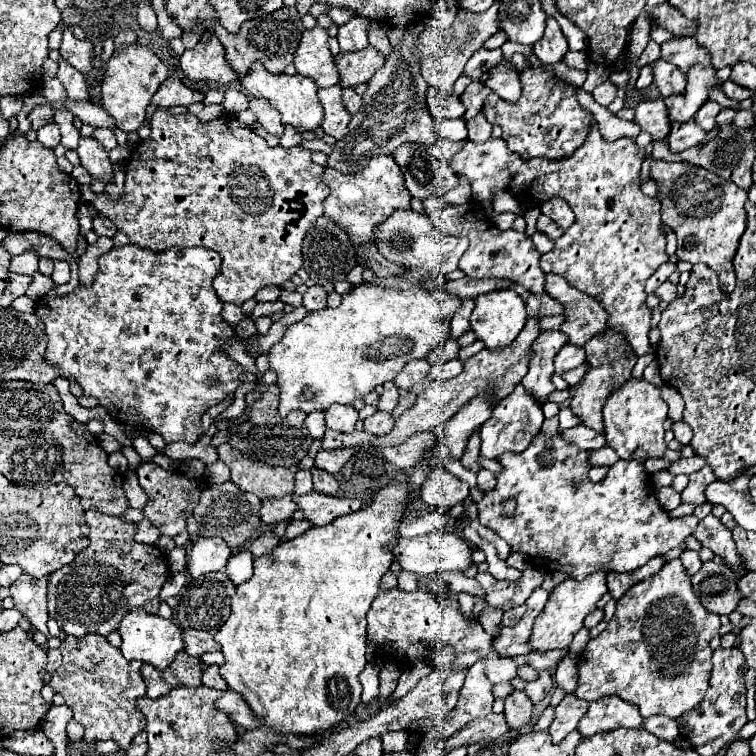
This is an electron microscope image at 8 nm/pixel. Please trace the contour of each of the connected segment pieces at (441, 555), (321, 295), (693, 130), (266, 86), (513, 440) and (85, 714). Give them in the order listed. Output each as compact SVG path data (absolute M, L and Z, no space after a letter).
M430 532L416 538L400 538L392 548L394 556L400 560L400 566L416 574L436 574L436 572L466 572L472 562L472 548L460 536L452 532Z
M312 286L308 288L308 292L304 294L304 304L306 310L322 310L326 308L326 290L322 286Z
M688 120L684 124L672 122L672 128L670 128L670 134L666 136L666 142L668 142L670 152L682 152L686 148L700 144L704 138L706 138L706 132L702 128L698 128L694 120Z
M254 64L254 68L242 78L242 86L252 94L252 96L264 96L268 98L270 104L274 104L274 108L278 108L278 112L282 114L282 124L286 126L294 126L300 132L314 132L316 128L322 126L322 106L318 100L318 86L310 80L304 78L300 74L288 76L288 74L270 74L266 68L262 68L262 64Z
M518 384L510 396L506 396L504 400L500 400L494 406L490 420L486 420L486 424L482 424L482 428L480 428L480 442L482 442L480 456L496 460L504 452L518 454L518 452L526 450L530 440L534 440L534 436L540 432L542 422L544 422L542 406L538 406L538 402L528 396L524 386Z
M86 634L84 638L66 636L60 644L62 666L52 674L52 688L66 700L74 712L74 720L84 726L84 742L114 740L122 750L132 744L134 734L144 728L144 718L136 708L136 698L146 694L140 660L126 660L122 652L108 644L100 634Z

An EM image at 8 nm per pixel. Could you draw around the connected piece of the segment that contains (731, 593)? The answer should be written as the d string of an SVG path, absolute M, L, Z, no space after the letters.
M704 562L692 576L692 588L702 606L716 614L730 614L742 598L736 588L736 576L726 564Z

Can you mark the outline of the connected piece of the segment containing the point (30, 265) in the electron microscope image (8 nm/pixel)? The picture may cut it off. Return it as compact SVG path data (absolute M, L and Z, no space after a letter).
M30 246L28 250L24 250L18 256L12 256L10 270L18 272L18 274L30 274L32 276L38 270L38 250L36 250L36 246Z

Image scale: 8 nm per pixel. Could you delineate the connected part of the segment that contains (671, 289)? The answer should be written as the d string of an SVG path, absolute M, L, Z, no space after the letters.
M664 282L662 286L658 286L654 294L656 294L656 296L662 300L662 302L672 302L672 300L678 296L676 286L674 286L674 284L670 284L670 282Z

